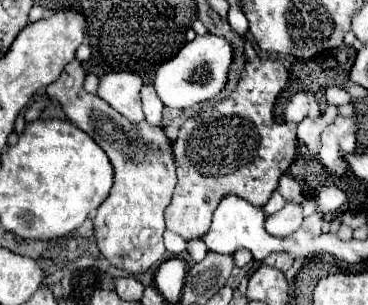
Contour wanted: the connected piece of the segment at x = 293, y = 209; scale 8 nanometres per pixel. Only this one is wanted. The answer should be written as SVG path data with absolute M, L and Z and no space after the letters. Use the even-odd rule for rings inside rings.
M288 201L280 211L266 219L266 229L274 237L288 237L300 227L302 219L302 205Z

